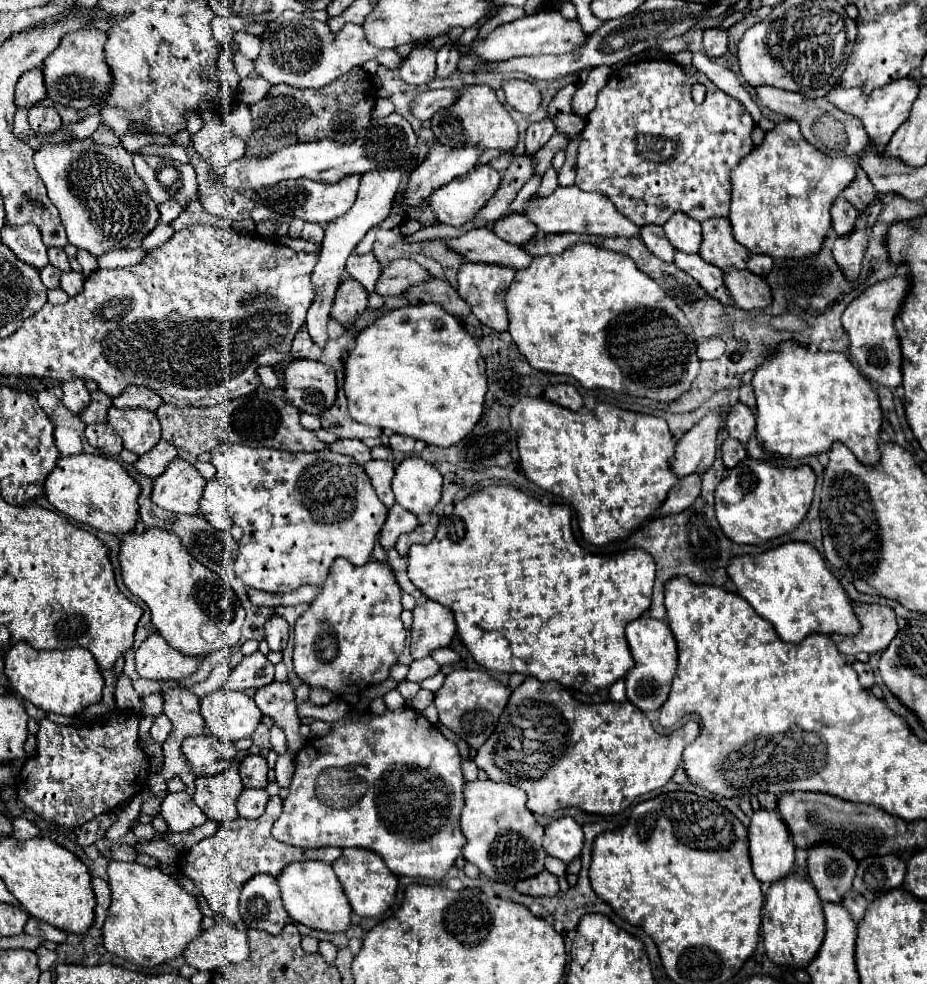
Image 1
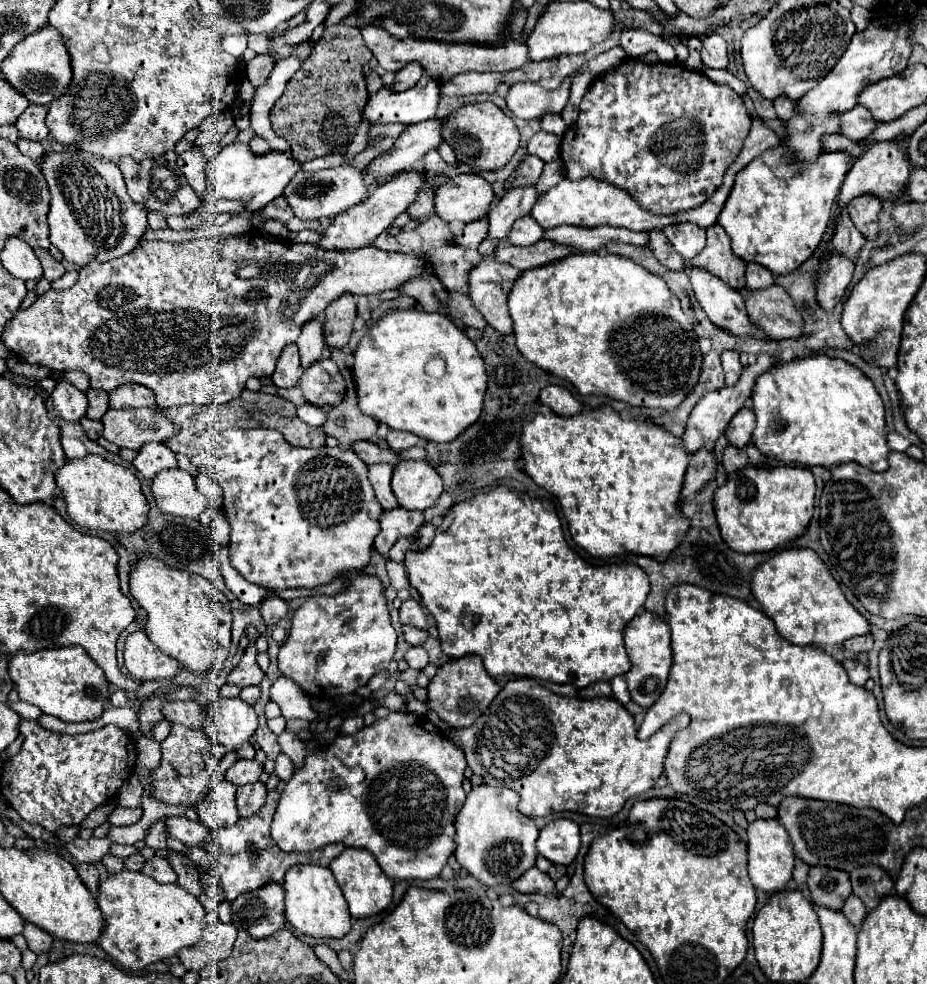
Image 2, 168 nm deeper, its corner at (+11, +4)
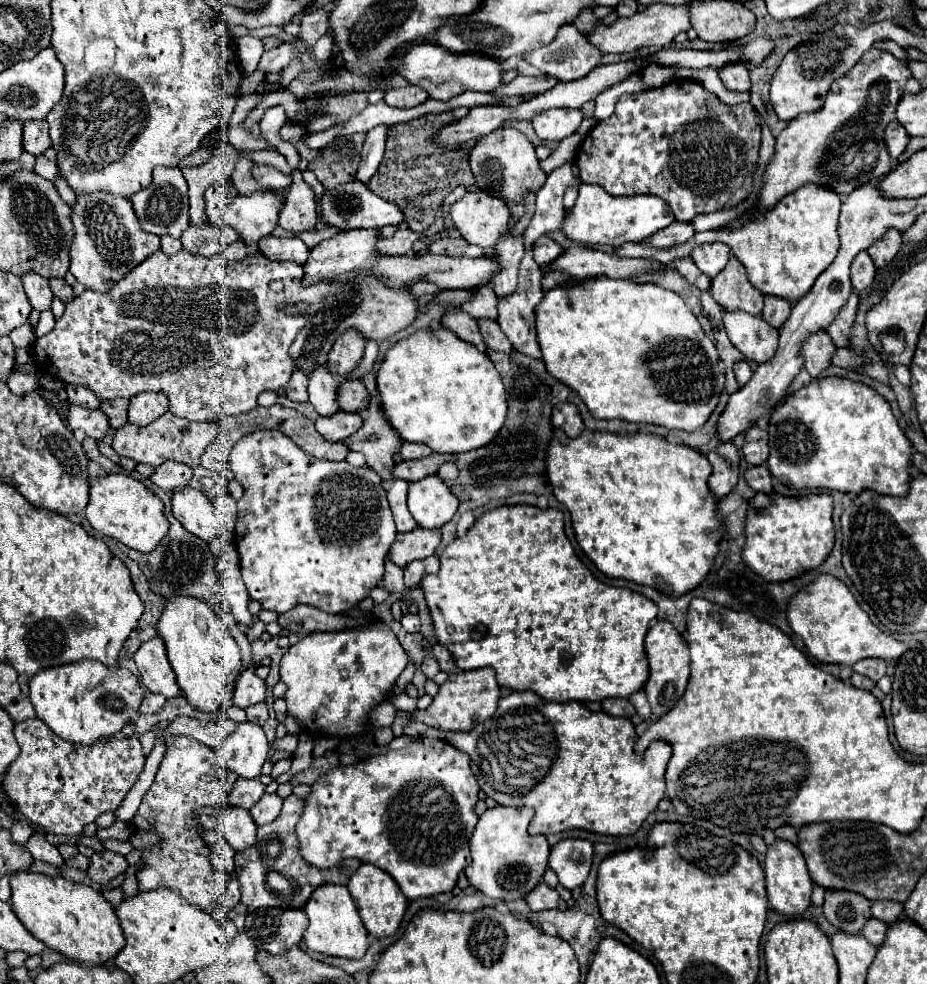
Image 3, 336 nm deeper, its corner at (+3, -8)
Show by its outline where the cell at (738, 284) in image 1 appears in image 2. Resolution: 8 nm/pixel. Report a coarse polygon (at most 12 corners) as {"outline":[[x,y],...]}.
{"outline":[[773,284],[741,288],[751,324],[771,338],[797,338],[803,320]]}

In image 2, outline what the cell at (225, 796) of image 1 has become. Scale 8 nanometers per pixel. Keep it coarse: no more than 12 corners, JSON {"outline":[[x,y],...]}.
{"outline":[[219,782],[195,806],[209,830],[237,822],[235,786]]}

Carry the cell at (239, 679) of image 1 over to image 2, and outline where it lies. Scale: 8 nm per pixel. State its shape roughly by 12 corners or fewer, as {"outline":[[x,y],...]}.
{"outline":[[249,644],[227,682],[239,688],[259,684],[263,672],[257,664],[255,644]]}

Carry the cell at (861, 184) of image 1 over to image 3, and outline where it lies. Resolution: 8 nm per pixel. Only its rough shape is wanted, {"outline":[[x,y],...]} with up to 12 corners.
{"outline":[[889,230],[867,252],[877,270],[887,268],[901,252],[903,240]]}

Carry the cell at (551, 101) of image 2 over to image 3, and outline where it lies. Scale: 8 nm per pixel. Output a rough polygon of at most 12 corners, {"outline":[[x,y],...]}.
{"outline":[[555,108],[535,116],[533,128],[547,142],[577,132],[581,110]]}

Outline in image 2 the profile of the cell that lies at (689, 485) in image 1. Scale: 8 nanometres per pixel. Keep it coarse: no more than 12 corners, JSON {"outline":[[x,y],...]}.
{"outline":[[707,448],[691,456],[681,500],[715,476],[717,458]]}

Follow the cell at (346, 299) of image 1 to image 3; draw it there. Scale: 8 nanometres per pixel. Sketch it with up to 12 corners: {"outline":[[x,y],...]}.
{"outline":[[349,330],[333,344],[327,370],[347,378],[363,358],[365,338]]}

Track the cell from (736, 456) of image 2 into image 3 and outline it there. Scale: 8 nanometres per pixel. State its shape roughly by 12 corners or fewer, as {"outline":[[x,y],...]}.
{"outline":[[767,466],[745,472],[755,492],[773,494],[773,478]]}

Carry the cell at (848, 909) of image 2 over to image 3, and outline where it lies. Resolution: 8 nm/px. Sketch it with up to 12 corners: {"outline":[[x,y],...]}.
{"outline":[[871,918],[863,928],[873,946],[879,948],[885,940],[885,922]]}

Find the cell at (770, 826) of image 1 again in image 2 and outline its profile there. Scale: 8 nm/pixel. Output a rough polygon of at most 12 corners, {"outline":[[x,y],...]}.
{"outline":[[779,820],[747,826],[749,878],[781,892],[793,872],[793,844]]}

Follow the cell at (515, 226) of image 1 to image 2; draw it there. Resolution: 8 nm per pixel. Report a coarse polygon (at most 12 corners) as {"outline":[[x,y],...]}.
{"outline":[[531,216],[515,220],[507,242],[531,246],[543,228]]}

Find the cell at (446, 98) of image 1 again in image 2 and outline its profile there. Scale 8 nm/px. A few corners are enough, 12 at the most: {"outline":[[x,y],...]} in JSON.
{"outline":[[469,72],[439,82],[441,96],[495,92],[503,74]]}

